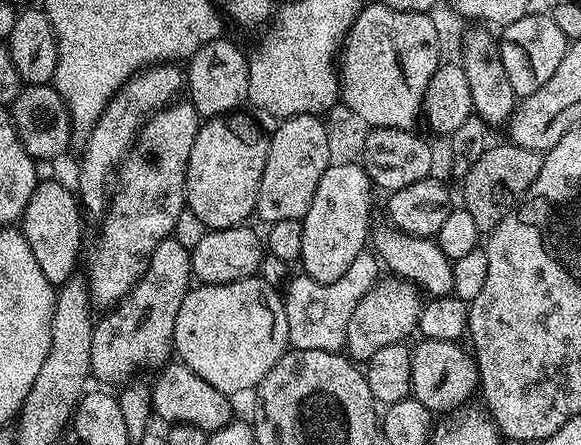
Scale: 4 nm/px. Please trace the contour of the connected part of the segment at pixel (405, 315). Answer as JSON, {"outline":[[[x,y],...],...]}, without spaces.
{"outline":[[[379,279],[373,288],[366,291],[356,310],[352,310],[352,318],[348,318],[345,351],[349,359],[355,362],[370,360],[376,350],[405,341],[405,336],[417,329],[418,315],[421,314],[424,303],[419,289],[409,280],[386,279],[390,280]]]}

